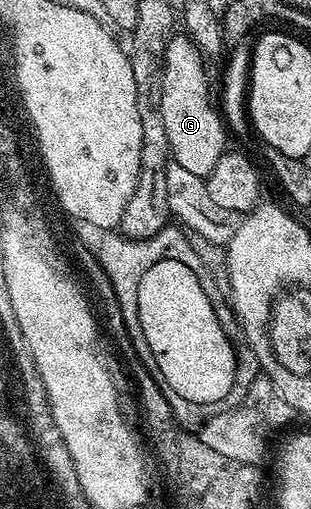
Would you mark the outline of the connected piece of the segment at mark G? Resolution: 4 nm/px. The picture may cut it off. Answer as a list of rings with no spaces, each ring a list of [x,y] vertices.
[[[173,36],[164,49],[164,79],[162,80],[162,121],[166,123],[166,140],[171,161],[182,164],[186,172],[207,179],[214,164],[226,152],[226,125],[221,111],[208,95],[206,63],[199,48],[187,36]]]

